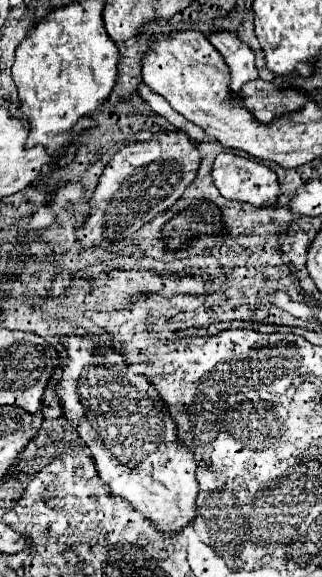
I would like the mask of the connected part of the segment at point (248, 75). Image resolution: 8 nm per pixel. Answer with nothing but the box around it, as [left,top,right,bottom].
[209,32,257,92]

